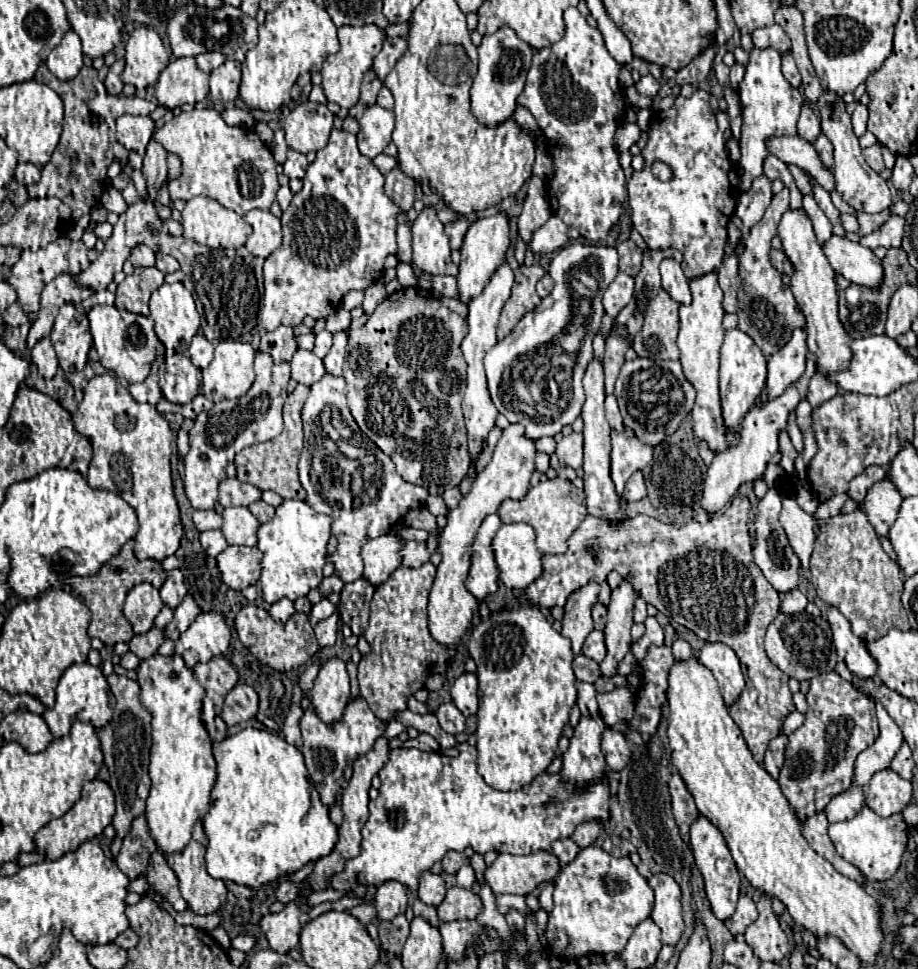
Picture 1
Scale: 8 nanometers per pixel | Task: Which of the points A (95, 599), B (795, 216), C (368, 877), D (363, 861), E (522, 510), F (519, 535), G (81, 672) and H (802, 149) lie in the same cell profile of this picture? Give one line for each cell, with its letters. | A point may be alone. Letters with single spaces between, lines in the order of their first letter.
A
B
C D
E
F
G
H

